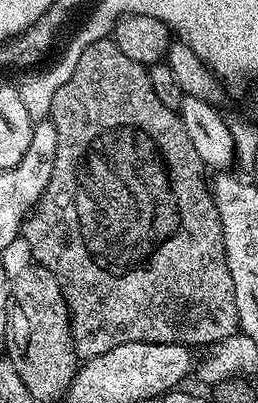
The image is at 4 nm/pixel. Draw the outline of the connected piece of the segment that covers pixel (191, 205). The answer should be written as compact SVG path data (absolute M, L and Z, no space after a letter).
M107 38L92 42L91 45L80 54L80 60L76 62L76 70L72 73L72 78L68 79L60 90L56 91L56 96L52 99L49 120L56 126L56 167L52 170L52 178L48 182L48 186L44 190L44 194L38 199L38 203L34 205L32 211L27 215L21 229L20 236L30 247L30 252L35 256L37 263L41 267L47 268L48 271L56 278L56 282L60 286L60 290L64 294L64 302L68 306L68 314L70 315L70 329L72 330L72 338L74 339L74 349L76 354L83 361L96 358L100 354L108 354L108 350L112 350L112 346L120 346L124 342L168 342L169 344L188 344L191 346L209 346L218 344L224 338L228 338L233 332L239 331L238 315L236 314L236 290L232 286L232 274L228 270L228 262L226 261L226 251L224 250L224 234L222 233L222 223L220 222L220 214L214 205L214 198L211 189L208 187L208 180L202 177L204 173L204 165L200 160L200 156L196 154L195 147L192 146L191 139L188 138L188 133L184 128L184 122L181 120L179 113L173 108L164 106L164 102L160 102L160 98L156 98L156 90L152 90L152 78L150 77L147 65L140 62L132 62L132 58L128 58L128 54L124 54L124 50L120 50L120 46L114 44L113 39Z

